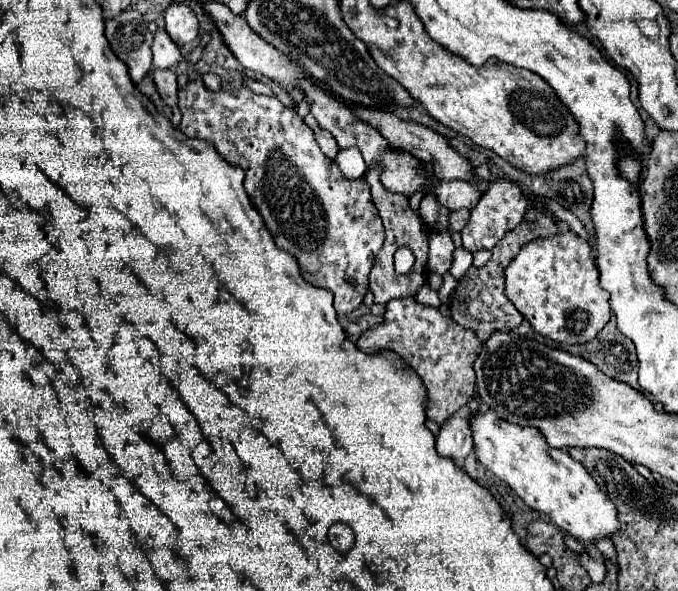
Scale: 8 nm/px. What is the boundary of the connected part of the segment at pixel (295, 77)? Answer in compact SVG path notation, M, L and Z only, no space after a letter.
M211 1L211 3L201 3L201 7L203 7L203 11L213 19L217 31L219 31L221 37L223 37L223 43L225 43L227 49L233 53L233 57L241 63L241 67L269 77L271 81L275 81L275 83L281 85L283 89L295 89L295 87L297 87L297 81L303 77L301 67L299 67L295 61L291 61L289 57L285 57L281 51L277 51L275 47L267 45L267 41L263 41L259 35L255 35L255 33L251 31L251 27L247 25L245 17L235 17L225 5L215 3L215 1Z

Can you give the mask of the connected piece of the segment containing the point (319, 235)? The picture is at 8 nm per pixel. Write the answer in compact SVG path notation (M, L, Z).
M197 79L179 89L179 109L183 115L179 129L187 137L211 141L215 151L229 165L237 165L245 171L245 191L251 203L263 217L277 247L297 259L303 279L315 287L329 289L335 295L337 315L349 315L355 311L369 289L367 277L385 239L383 223L371 201L371 187L367 179L345 179L335 161L321 153L313 131L297 111L285 107L277 97L255 95L247 87L239 93L209 91L203 81Z

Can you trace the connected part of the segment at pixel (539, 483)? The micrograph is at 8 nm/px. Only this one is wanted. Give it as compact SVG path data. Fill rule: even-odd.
M477 413L471 417L475 455L477 459L499 479L503 479L527 507L545 513L563 533L573 539L595 543L599 539L611 539L619 533L621 523L617 519L617 507L599 489L595 479L583 465L571 459L561 449L543 445L543 437L535 429L523 429L511 425L495 413Z

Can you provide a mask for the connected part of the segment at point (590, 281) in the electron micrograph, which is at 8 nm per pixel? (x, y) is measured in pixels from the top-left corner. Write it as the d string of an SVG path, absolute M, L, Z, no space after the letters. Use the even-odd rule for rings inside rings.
M571 231L527 243L505 269L505 295L537 333L557 343L589 343L611 317L609 293L599 285L591 247Z

